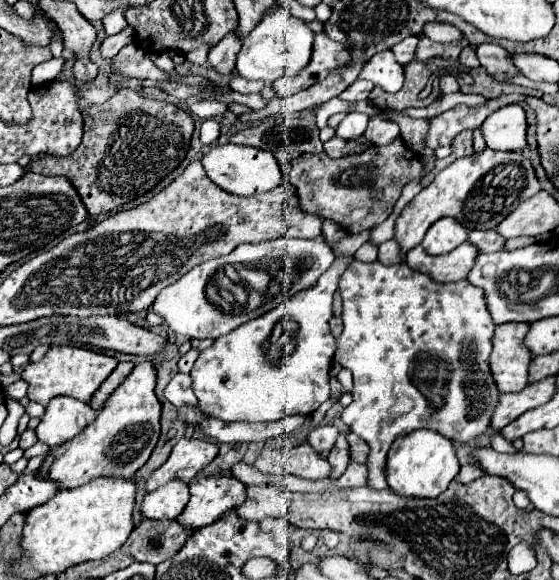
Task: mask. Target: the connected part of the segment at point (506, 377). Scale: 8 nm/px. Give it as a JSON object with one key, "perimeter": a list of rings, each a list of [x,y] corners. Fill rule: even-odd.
{"perimeter":[[[506,322],[496,326],[494,350],[490,354],[490,370],[500,392],[520,392],[528,384],[528,366],[532,354],[524,346],[528,322]]]}

